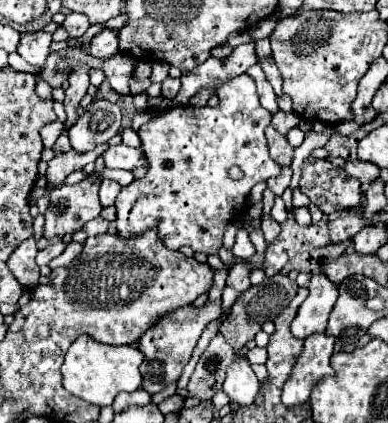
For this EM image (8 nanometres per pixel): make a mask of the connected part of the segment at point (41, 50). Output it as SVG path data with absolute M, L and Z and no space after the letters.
M39 30L39 32L25 32L21 34L21 44L19 44L19 54L29 62L43 66L47 56L49 56L49 44L51 44L51 34Z

